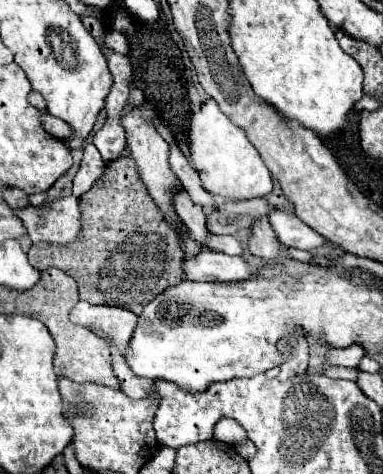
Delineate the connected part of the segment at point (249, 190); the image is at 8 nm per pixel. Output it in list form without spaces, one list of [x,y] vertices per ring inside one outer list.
[[[213,99],[205,101],[203,107],[191,117],[189,151],[193,165],[201,175],[203,187],[213,195],[229,199],[253,199],[265,197],[273,189],[271,173],[265,167],[261,155],[251,145],[243,129],[233,125],[231,119],[219,109],[219,105]]]

